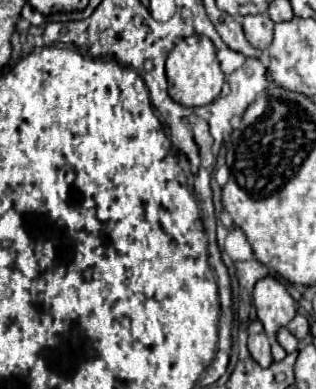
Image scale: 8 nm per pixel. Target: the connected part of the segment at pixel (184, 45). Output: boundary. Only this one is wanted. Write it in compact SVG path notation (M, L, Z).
M191 35L191 37L181 39L167 57L165 73L167 73L167 83L169 83L169 89L167 89L169 97L185 107L201 107L201 105L211 103L213 99L219 97L225 83L225 73L221 71L219 61L215 57L215 47L211 39L203 35Z

